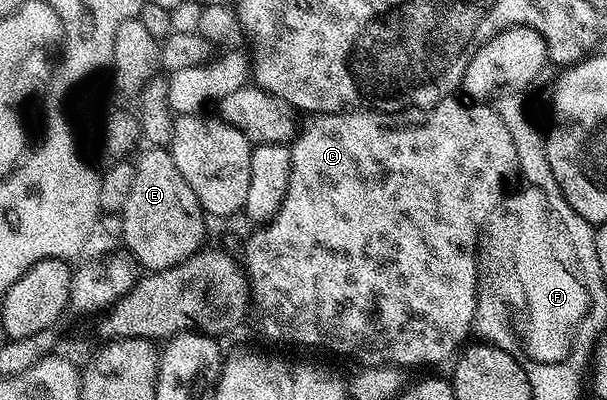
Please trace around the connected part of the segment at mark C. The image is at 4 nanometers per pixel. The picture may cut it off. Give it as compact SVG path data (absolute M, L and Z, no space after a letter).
M451 98L451 99L448 99L448 100L441 100L441 101L440 101L440 102L439 102L439 103L438 103L438 104L437 104L437 105L436 105L436 106L435 106L435 107L434 107L434 108L407 108L407 109L406 109L406 111L405 111L405 112L371 112L371 111L369 111L369 110L359 110L359 111L357 111L357 112L323 112L323 113L321 113L321 114L314 114L314 115L311 115L311 116L310 116L310 117L309 117L309 119L307 119L307 120L310 120L310 121L308 121L308 122L307 122L307 124L306 124L306 125L304 125L304 126L303 126L303 128L302 128L302 125L301 125L301 128L300 128L300 131L299 131L299 132L298 132L298 133L297 133L297 135L295 135L295 137L294 137L294 139L293 139L293 141L292 141L292 143L291 143L291 144L290 144L290 153L291 153L291 154L292 154L292 170L291 170L291 171L290 171L290 177L289 177L289 178L288 178L288 194L284 194L284 202L283 202L283 203L282 203L282 205L281 205L281 206L280 206L280 210L279 210L279 211L278 211L278 213L277 213L277 214L276 214L276 215L274 215L274 216L273 216L273 217L272 217L272 218L271 218L271 220L270 220L270 221L268 221L268 223L267 223L267 224L266 224L266 225L265 225L265 226L258 226L258 227L255 227L255 228L258 228L258 229L256 229L256 230L255 230L255 232L254 232L254 233L252 233L252 234L251 234L251 236L250 236L250 237L249 237L249 235L247 235L247 236L246 236L246 237L245 237L245 240L244 240L244 255L245 255L245 254L246 254L246 264L245 264L245 262L244 262L244 273L245 273L245 277L246 277L246 279L247 279L247 280L248 280L248 281L249 281L249 307L250 307L250 308L251 308L251 309L252 309L252 314L253 314L253 310L254 310L254 320L255 320L255 322L256 322L256 323L258 323L258 328L259 328L259 330L260 330L260 331L262 331L262 332L263 332L263 334L264 334L264 335L266 335L266 336L267 336L267 338L268 338L268 339L270 339L270 340L271 340L271 342L272 342L272 343L274 343L274 344L295 344L295 346L296 346L296 347L298 347L298 348L323 348L323 350L324 350L324 351L326 351L326 352L335 352L335 354L336 354L336 355L338 355L338 356L347 356L347 358L348 358L348 359L350 359L350 360L355 360L355 362L356 362L356 363L355 363L355 365L358 365L358 366L361 366L361 367L364 367L364 368L385 368L385 367L387 367L387 366L393 366L393 367L396 367L396 368L400 368L400 369L403 369L403 370L409 370L409 368L410 368L410 367L412 367L412 366L413 366L413 364L438 364L438 363L440 363L440 362L441 362L441 360L446 360L446 359L448 359L448 360L447 360L447 361L449 361L449 360L450 360L450 359L451 359L451 357L453 357L453 356L454 356L454 355L455 355L455 353L457 353L457 352L458 352L458 351L459 351L459 349L461 349L461 348L462 348L462 347L463 347L463 345L465 345L465 344L466 344L466 343L467 343L467 340L468 340L468 337L466 337L466 335L468 335L468 334L469 334L469 335L471 335L471 332L472 332L472 329L473 329L473 327L474 327L474 311L475 311L475 310L476 310L476 302L477 302L477 301L478 301L478 293L479 293L479 286L478 286L478 237L479 237L479 236L481 236L481 234L482 234L482 230L483 230L483 228L485 228L485 227L486 227L486 219L487 219L487 218L488 218L488 214L492 214L492 210L496 210L496 206L497 206L497 205L498 205L498 204L501 204L501 203L502 203L502 201L503 201L503 199L504 199L504 193L505 193L505 192L506 192L506 191L507 191L507 188L506 188L506 183L508 183L508 182L509 182L509 180L510 180L510 179L512 179L512 178L513 178L513 176L516 176L516 173L517 173L517 172L518 172L518 159L517 159L517 158L516 158L516 142L512 142L512 133L511 133L511 131L509 131L509 130L508 130L508 126L506 126L506 125L505 125L505 124L504 124L504 118L502 118L502 117L501 117L501 116L500 116L500 114L499 114L499 113L498 113L498 110L497 110L497 107L494 107L494 106L491 106L491 105L490 105L490 104L489 104L489 103L486 103L486 102L470 102L470 103L466 103L466 104L461 104L461 102L460 102L460 101L458 101L458 98Z

